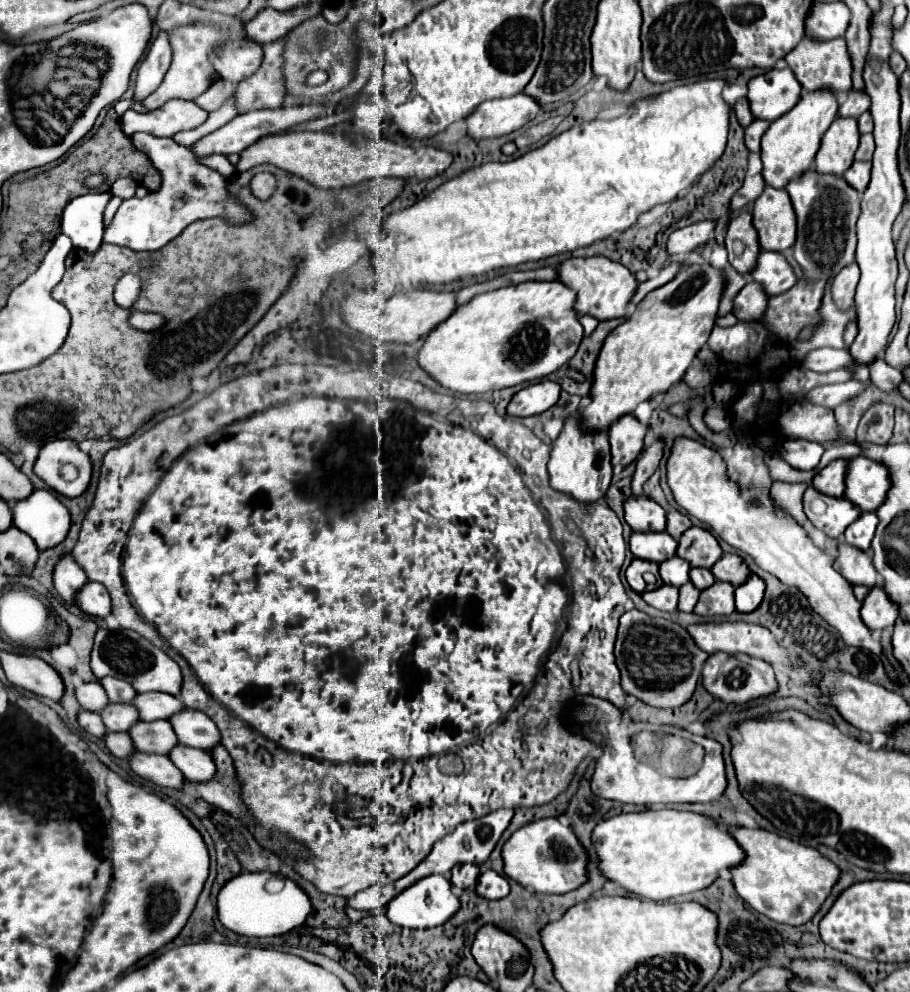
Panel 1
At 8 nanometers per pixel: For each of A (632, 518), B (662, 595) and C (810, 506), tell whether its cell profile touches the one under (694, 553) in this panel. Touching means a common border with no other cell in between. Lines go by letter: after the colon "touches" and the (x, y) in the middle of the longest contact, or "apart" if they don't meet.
A: apart
B: apart
C: apart

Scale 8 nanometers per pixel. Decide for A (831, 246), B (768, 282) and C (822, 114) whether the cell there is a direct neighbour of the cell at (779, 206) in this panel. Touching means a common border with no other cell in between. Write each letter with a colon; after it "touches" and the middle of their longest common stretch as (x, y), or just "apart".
A: touches (795, 215)
B: touches (771, 250)
C: touches (775, 187)

